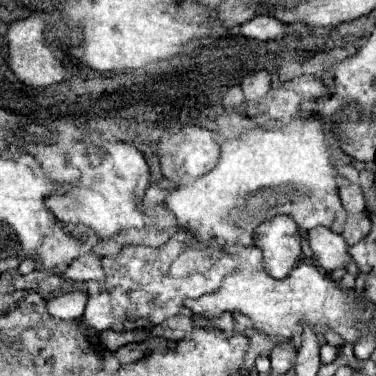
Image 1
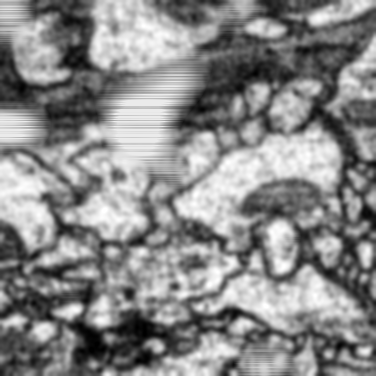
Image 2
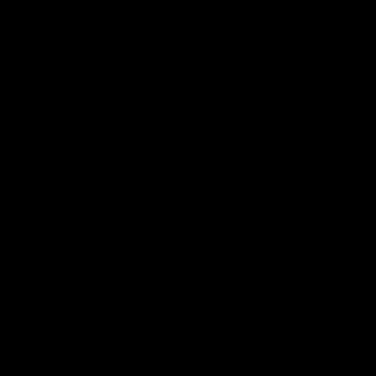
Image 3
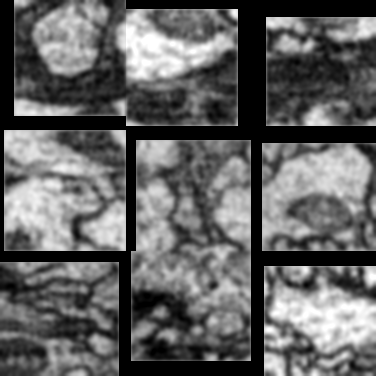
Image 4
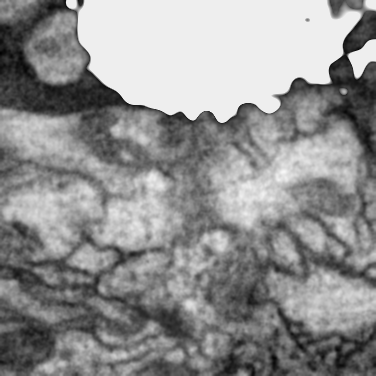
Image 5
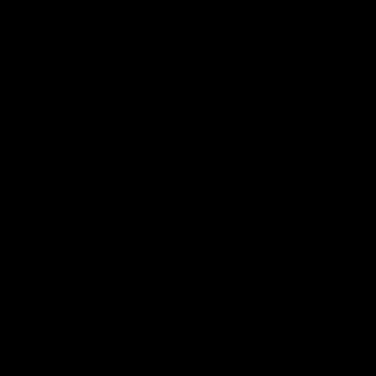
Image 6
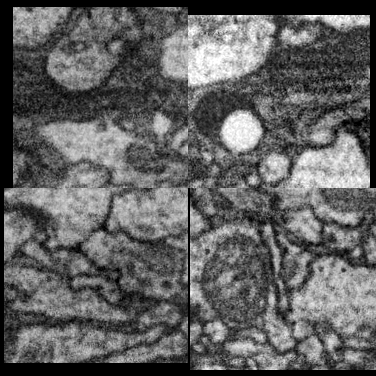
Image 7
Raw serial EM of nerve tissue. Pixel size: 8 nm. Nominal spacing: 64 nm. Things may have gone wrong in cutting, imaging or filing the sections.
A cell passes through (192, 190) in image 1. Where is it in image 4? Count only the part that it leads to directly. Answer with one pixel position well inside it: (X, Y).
(331, 186)

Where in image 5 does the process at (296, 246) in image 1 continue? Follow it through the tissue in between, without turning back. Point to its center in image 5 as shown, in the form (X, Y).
(285, 253)

